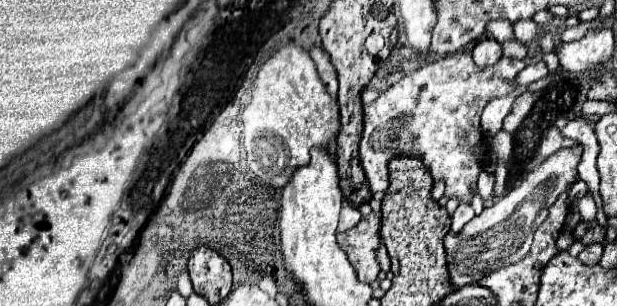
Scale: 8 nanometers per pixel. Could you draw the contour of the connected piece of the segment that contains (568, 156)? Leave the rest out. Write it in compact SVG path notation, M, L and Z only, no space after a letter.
M580 145L560 149L558 153L550 155L542 165L538 165L534 171L530 171L520 185L516 185L492 207L484 209L468 225L464 225L460 233L448 233L444 237L444 247L450 285L464 287L476 283L488 273L520 261L530 251L534 231L542 225L544 217L548 217L548 203L554 205L558 195L566 191L568 185L576 179L576 167L580 163L580 157L582 157Z

